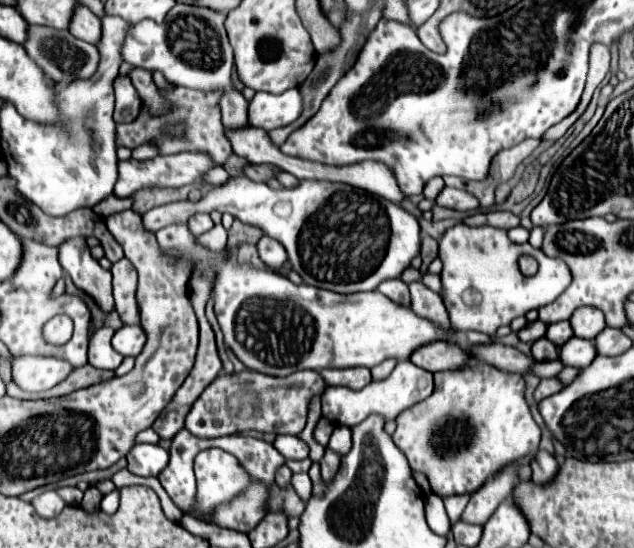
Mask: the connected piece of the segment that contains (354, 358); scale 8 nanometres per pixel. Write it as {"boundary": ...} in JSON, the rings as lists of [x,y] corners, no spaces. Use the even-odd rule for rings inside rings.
{"boundary":[[[168,225],[160,231],[156,231],[156,239],[162,249],[178,249],[184,253],[192,269],[204,269],[212,267],[216,271],[216,283],[214,283],[214,301],[216,301],[216,315],[218,323],[224,333],[224,343],[234,351],[234,355],[246,365],[246,369],[268,373],[274,377],[286,377],[302,369],[314,369],[322,371],[324,367],[340,369],[340,367],[368,367],[382,363],[388,357],[394,357],[398,361],[406,361],[408,355],[418,349],[424,343],[430,343],[434,339],[442,339],[444,331],[430,323],[428,319],[418,317],[412,309],[402,307],[394,301],[388,301],[378,291],[370,293],[352,293],[352,295],[338,295],[332,291],[316,289],[306,283],[294,285],[290,279],[264,271],[254,269],[252,265],[238,265],[234,257],[226,257],[222,251],[214,253],[204,247],[200,247],[194,239],[194,235],[188,231],[186,225]]]}

